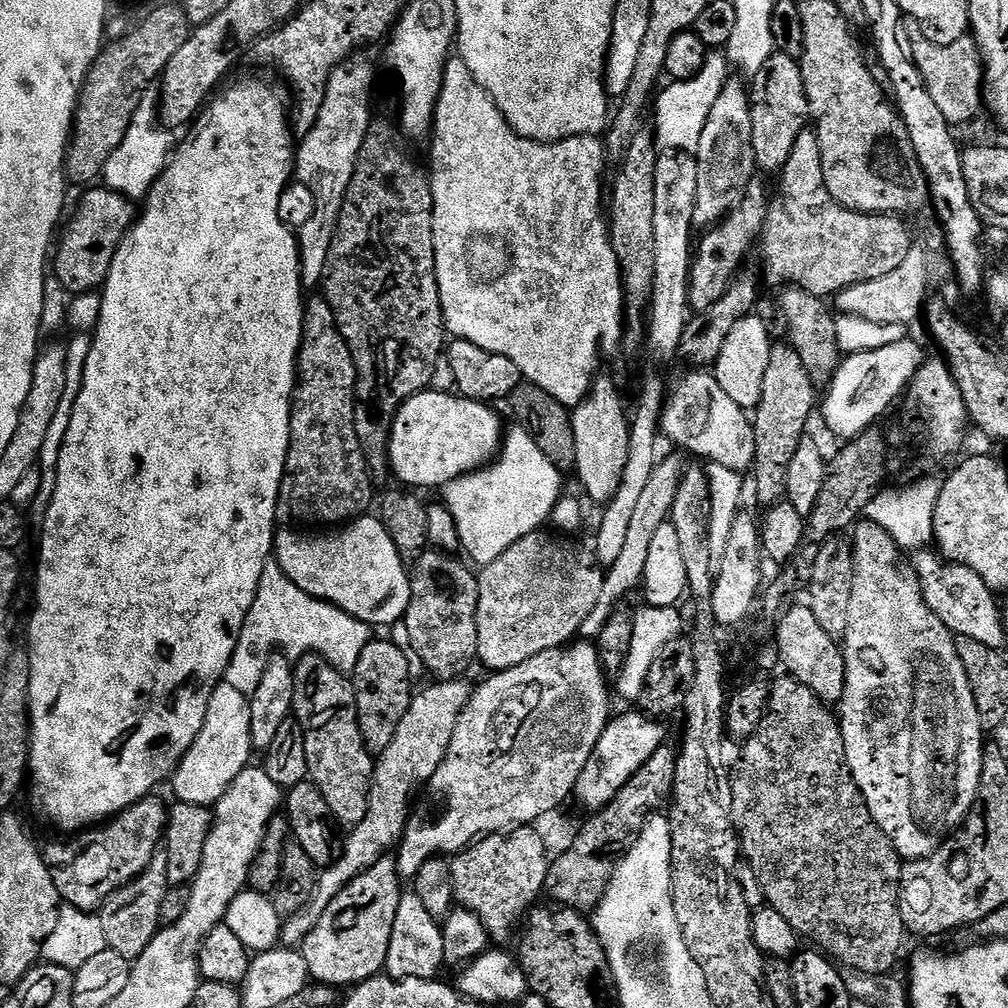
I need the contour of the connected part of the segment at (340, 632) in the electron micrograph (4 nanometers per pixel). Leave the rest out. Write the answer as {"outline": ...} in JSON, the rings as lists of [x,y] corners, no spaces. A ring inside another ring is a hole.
{"outline":[[[271,556],[263,567],[254,603],[244,620],[238,646],[230,658],[230,666],[224,671],[223,683],[234,686],[234,690],[251,698],[254,690],[258,690],[258,682],[262,682],[262,670],[273,649],[278,649],[292,660],[309,654],[321,656],[335,669],[350,674],[358,664],[358,656],[373,636],[371,625],[298,589],[278,566],[275,557]],[[255,616],[260,616],[260,634],[256,632]]]}

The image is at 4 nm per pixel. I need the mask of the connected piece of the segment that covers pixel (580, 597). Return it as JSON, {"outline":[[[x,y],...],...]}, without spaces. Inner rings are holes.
{"outline":[[[548,530],[532,532],[526,538],[514,542],[514,546],[510,546],[510,550],[502,554],[502,558],[483,565],[478,576],[480,589],[476,611],[476,655],[479,663],[484,663],[488,670],[505,672],[508,668],[534,658],[534,654],[542,654],[551,648],[565,647],[575,637],[572,635],[583,629],[586,618],[590,618],[594,606],[598,606],[598,598],[602,598],[604,593],[605,569],[601,567],[595,551],[589,545],[587,548],[586,545],[575,544],[572,540],[575,539],[565,538]]]}

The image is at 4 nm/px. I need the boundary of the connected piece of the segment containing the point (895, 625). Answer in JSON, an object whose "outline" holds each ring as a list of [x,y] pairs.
{"outline":[[[867,518],[861,519],[855,525],[851,536],[854,590],[850,593],[850,614],[846,622],[846,634],[842,641],[846,678],[844,679],[844,693],[838,705],[838,719],[844,739],[844,758],[853,782],[860,787],[862,798],[866,798],[866,806],[874,822],[882,830],[882,834],[890,838],[901,861],[921,860],[934,854],[934,850],[938,850],[950,839],[952,833],[963,824],[964,819],[968,817],[969,810],[974,806],[976,796],[980,793],[980,779],[984,769],[986,733],[978,718],[978,706],[974,706],[974,694],[966,678],[966,666],[962,666],[962,658],[958,654],[957,637],[953,636],[951,630],[942,622],[942,618],[938,618],[938,614],[930,610],[915,571],[908,569],[907,572],[904,569],[904,564],[900,561],[902,549],[896,545],[890,534],[886,534],[886,530],[882,530],[882,526],[878,526],[873,520]]]}

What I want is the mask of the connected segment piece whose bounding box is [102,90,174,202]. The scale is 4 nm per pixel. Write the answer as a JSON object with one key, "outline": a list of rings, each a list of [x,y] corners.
{"outline":[[[152,90],[145,92],[142,102],[138,102],[138,110],[134,110],[130,130],[126,130],[126,138],[122,138],[122,146],[118,146],[106,162],[103,187],[127,196],[133,202],[143,201],[168,165],[174,151],[172,136],[173,133],[161,125],[157,93]]]}

